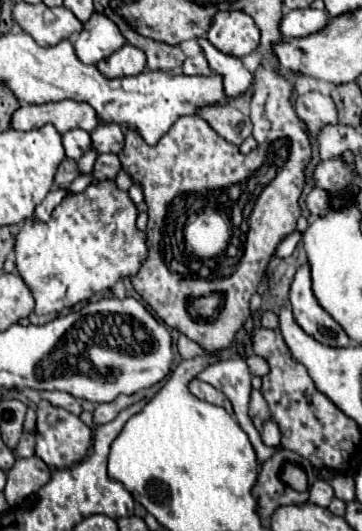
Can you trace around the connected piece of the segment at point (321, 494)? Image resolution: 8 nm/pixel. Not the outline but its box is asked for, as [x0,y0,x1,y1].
[310,481,334,507]

